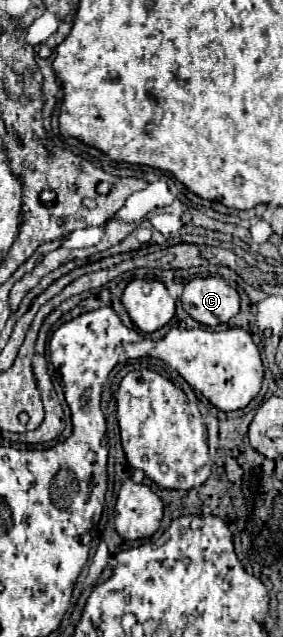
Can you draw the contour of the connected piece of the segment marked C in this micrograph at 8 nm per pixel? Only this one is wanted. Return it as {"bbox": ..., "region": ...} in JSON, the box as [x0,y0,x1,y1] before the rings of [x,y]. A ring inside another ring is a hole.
{"bbox":[181,276,239,326],"region":[[[221,276],[195,278],[185,286],[181,304],[199,324],[217,326],[239,312],[239,294]]]}

